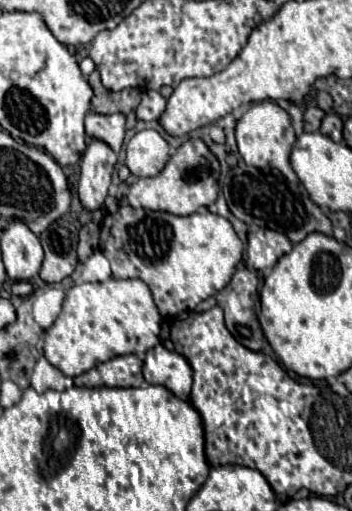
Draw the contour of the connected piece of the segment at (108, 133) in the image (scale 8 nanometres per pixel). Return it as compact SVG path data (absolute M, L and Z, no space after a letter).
M87 113L85 131L89 137L105 141L115 153L119 153L125 139L125 115L123 113L115 113L115 115Z

